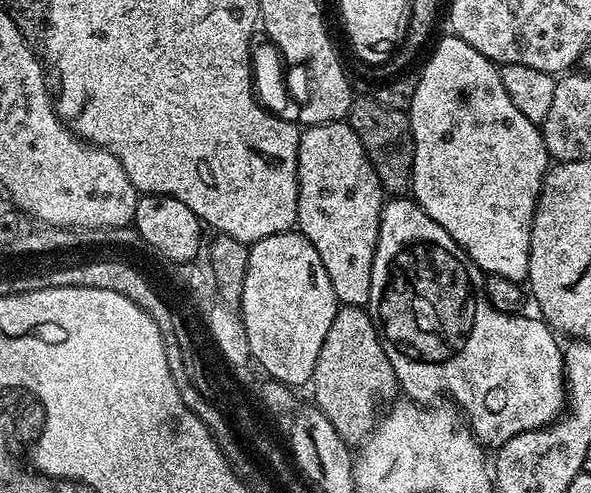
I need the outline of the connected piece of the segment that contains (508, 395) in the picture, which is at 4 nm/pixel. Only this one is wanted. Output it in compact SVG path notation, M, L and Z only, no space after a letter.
M404 195L385 200L366 308L378 331L382 351L386 351L390 367L394 367L396 384L402 393L404 389L407 400L417 403L432 403L440 392L449 393L481 446L499 447L514 435L552 424L564 412L564 351L561 342L556 342L552 326L539 316L524 317L495 309L484 290L485 276L462 246L415 200Z

